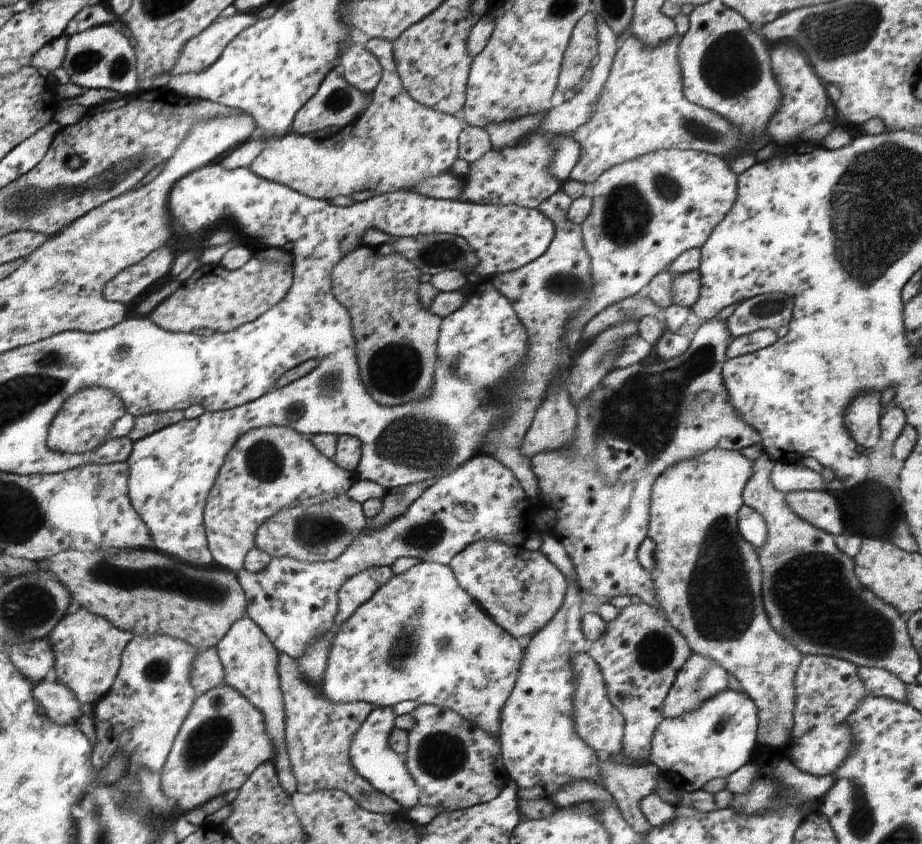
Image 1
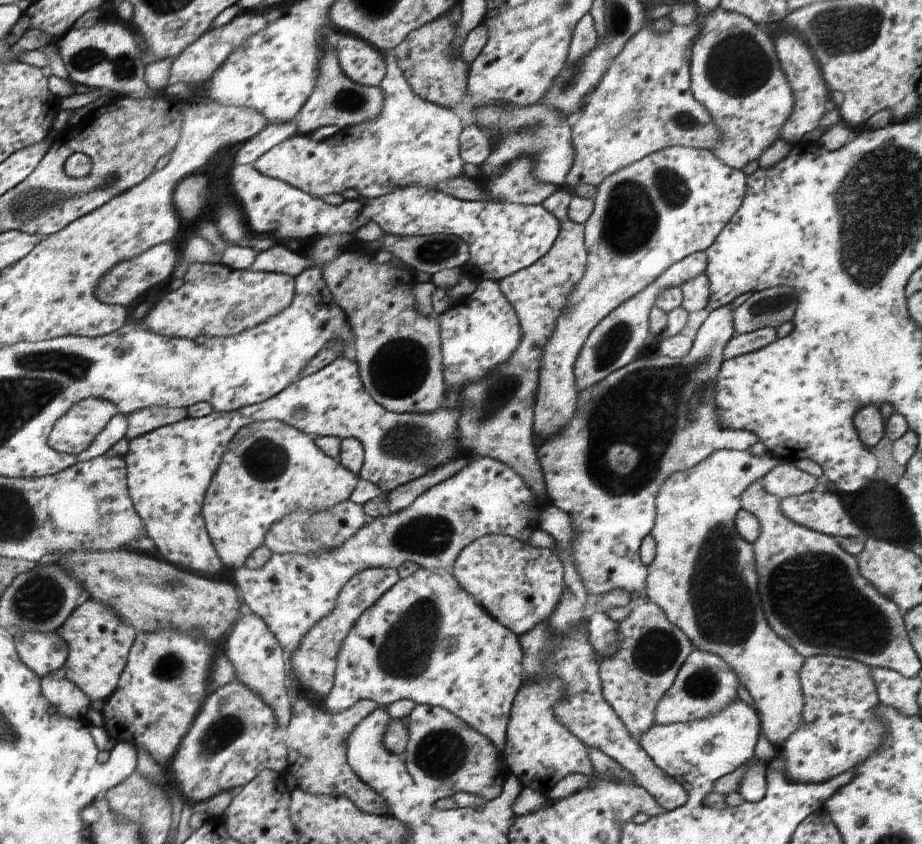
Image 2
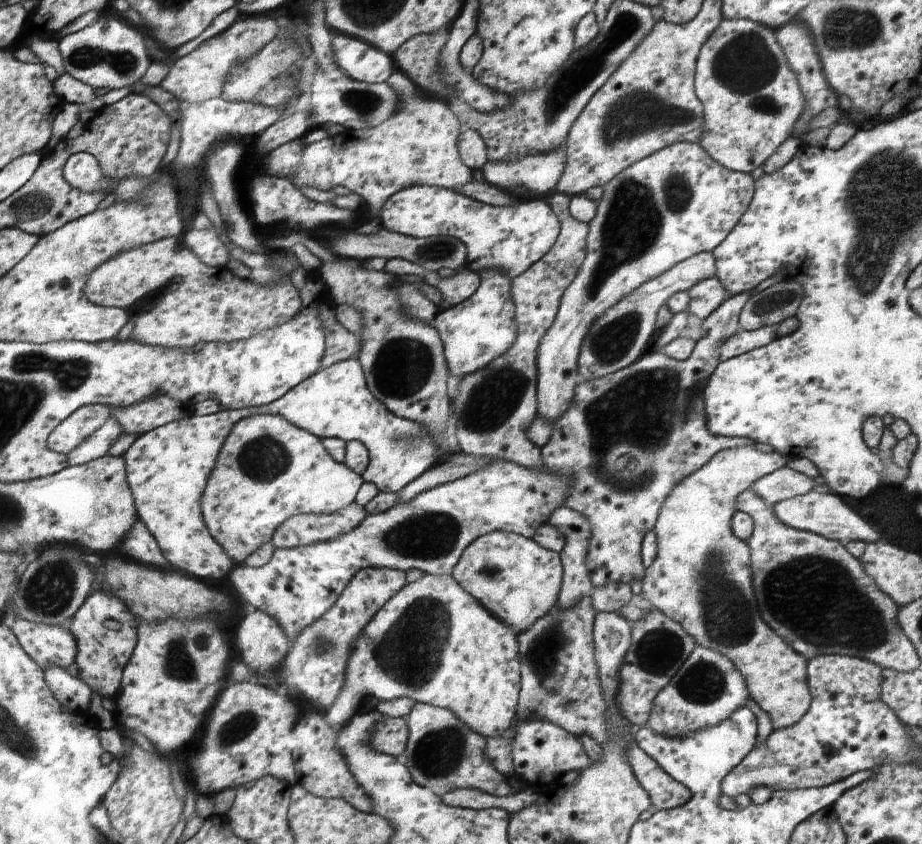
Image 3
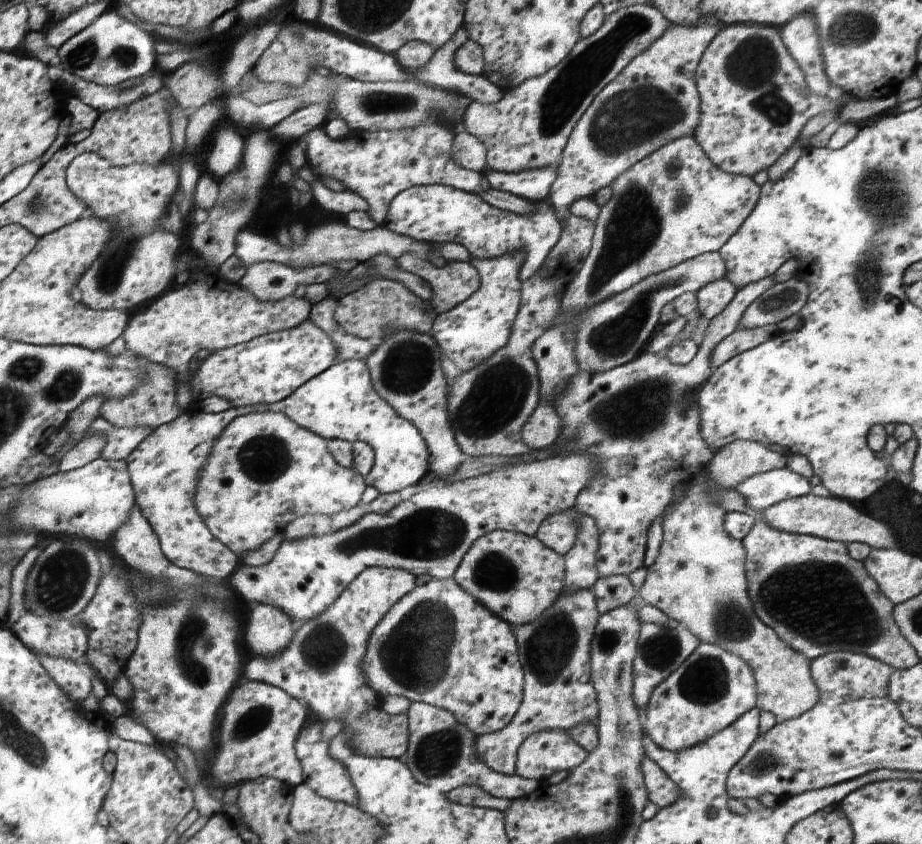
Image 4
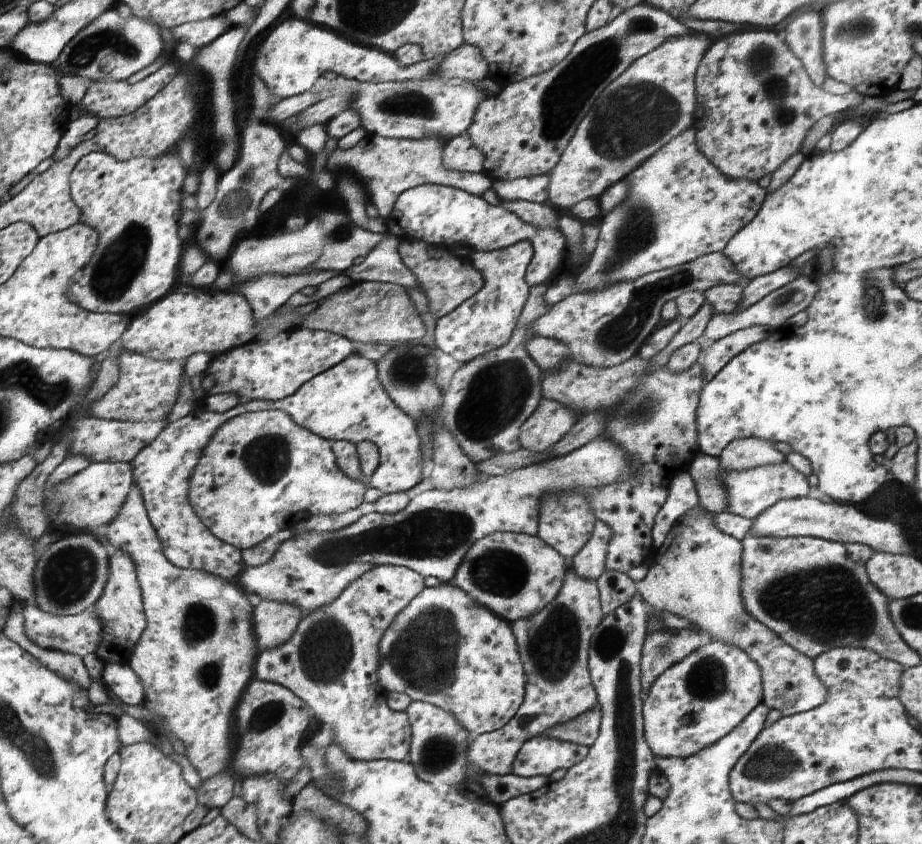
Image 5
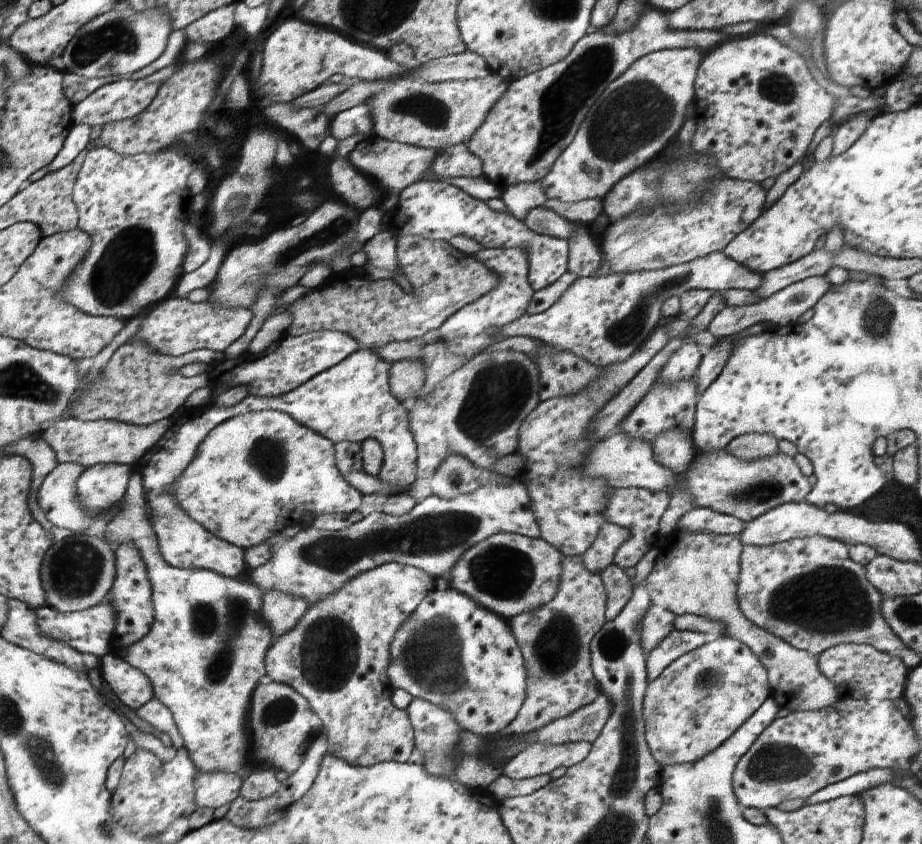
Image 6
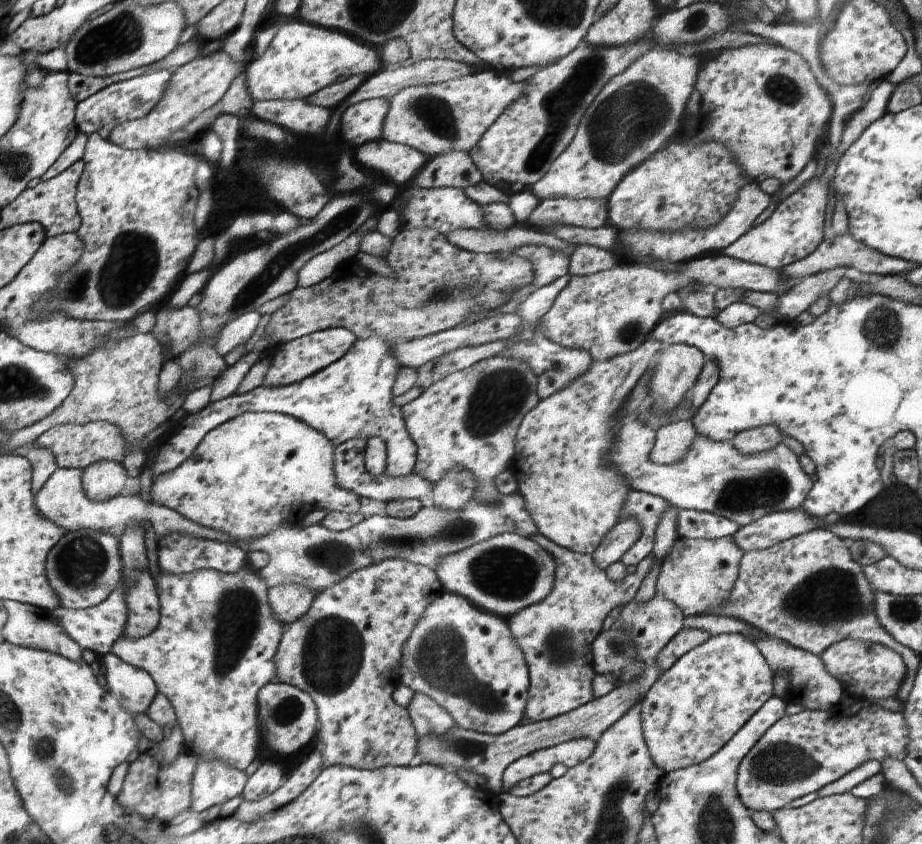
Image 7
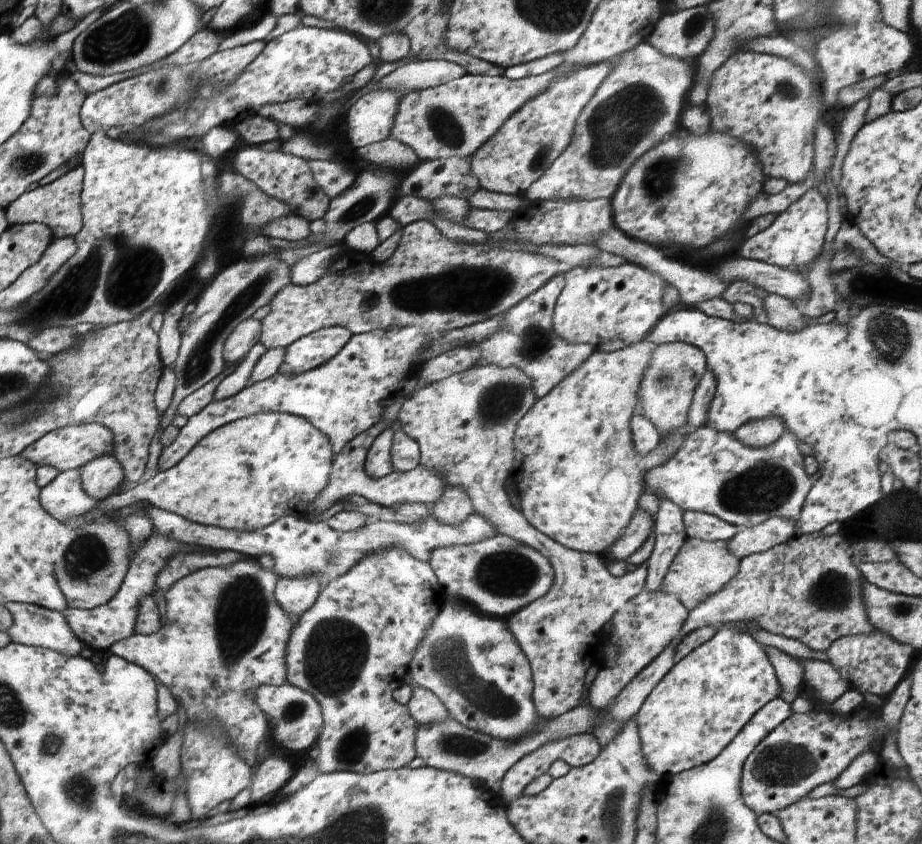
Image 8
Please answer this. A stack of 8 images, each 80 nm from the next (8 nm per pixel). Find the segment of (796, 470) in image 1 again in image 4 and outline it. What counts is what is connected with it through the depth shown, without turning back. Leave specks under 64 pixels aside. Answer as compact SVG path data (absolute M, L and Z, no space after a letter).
M787 466L751 476L736 488L755 511L763 511L786 499L809 495L810 489L810 481Z

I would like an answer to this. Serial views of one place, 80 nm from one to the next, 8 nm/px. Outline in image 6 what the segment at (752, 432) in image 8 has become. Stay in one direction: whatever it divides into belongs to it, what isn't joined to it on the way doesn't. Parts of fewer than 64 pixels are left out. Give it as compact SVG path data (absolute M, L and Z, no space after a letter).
M766 433L737 436L728 443L725 450L738 460L748 462L773 457L779 453L778 440Z

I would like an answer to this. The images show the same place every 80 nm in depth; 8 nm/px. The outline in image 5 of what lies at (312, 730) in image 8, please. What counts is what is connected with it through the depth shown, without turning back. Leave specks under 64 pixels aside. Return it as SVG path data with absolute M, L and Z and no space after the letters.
M252 678L236 710L236 752L234 752L234 762L228 770L232 770L236 778L276 774L277 778L285 783L297 777L303 767L302 758L300 758L300 744L304 740L304 734L308 732L310 709L288 688L278 683Z

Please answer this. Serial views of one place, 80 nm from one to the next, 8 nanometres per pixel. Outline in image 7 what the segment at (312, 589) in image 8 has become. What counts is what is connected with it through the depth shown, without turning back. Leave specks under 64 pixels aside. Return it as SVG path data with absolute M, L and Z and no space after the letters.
M299 584L278 585L270 588L269 602L277 621L290 626L305 616L313 606L316 594Z

